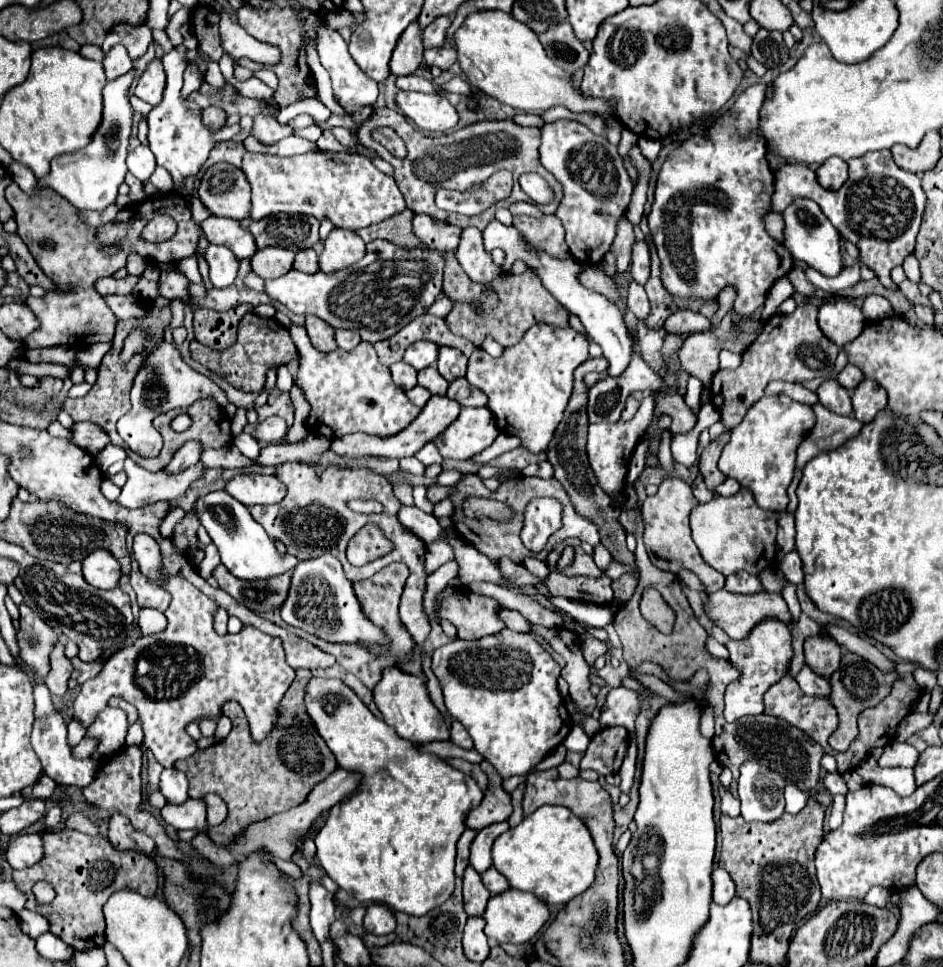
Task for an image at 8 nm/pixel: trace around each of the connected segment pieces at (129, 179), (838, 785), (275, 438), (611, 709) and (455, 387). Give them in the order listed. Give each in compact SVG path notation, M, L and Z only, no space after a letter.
M127 173L124 182L130 188L129 198L132 203L140 203L140 201L144 201L147 198L143 183L131 173Z
M826 773L826 775L822 777L822 783L824 783L824 787L826 787L832 795L836 795L836 793L846 795L846 793L848 793L848 787L846 787L846 783L842 781L842 777L840 777L838 773Z
M270 417L266 421L260 421L256 425L256 441L266 441L266 443L280 443L286 437L286 421L280 417Z
M616 687L608 693L608 699L602 707L600 725L602 727L624 725L628 729L628 723L634 723L638 713L640 713L640 695L626 687Z
M464 377L450 383L448 397L458 401L462 407L486 407L486 401L488 401L486 393L482 393L480 389L470 385Z

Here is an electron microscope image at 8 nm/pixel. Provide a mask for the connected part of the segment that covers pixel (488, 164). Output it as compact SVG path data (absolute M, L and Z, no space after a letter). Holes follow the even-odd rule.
M374 107L374 113L372 117L358 129L358 141L360 145L364 145L366 149L372 149L376 151L378 157L382 157L384 161L388 161L392 167L394 167L394 179L406 199L406 207L412 209L414 213L424 213L424 215L430 215L438 221L444 221L444 223L450 223L450 225L456 225L460 229L464 227L478 227L480 231L486 229L486 225L494 219L494 211L498 207L508 207L510 203L514 201L528 201L526 193L520 191L518 195L518 177L522 173L538 173L542 175L548 185L552 187L554 191L554 199L546 205L538 205L538 209L544 213L544 215L550 215L556 211L560 199L562 199L562 185L554 179L554 175L550 175L538 161L538 147L540 147L540 129L538 127L522 127L522 125L516 125L514 121L506 119L506 121L480 121L480 123L474 123L474 125L468 125L460 131L454 131L454 133L448 133L448 135L440 135L440 137L424 137L422 131L418 131L404 115L400 115L398 111L392 111L388 107ZM380 125L390 125L398 137L402 137L402 141L406 143L408 147L408 157L406 159L396 159L392 157L380 143L376 143L370 133L374 127L380 127ZM500 169L508 169L512 171L514 175L514 191L510 193L508 199L504 201L498 201L496 205L488 207L486 211L482 211L480 215L476 217L464 217L464 215L458 215L458 213L448 213L448 211L440 211L436 205L434 205L434 195L436 191L442 187L442 189L458 189L458 191L466 191L472 187L474 181L486 181L494 171L500 171Z

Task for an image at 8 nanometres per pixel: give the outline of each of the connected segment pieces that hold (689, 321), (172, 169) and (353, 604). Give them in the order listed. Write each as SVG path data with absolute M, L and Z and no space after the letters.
M680 309L676 311L666 323L664 323L666 333L676 333L676 335L694 335L694 333L704 333L710 329L710 319L706 319L700 313Z
M180 44L162 57L162 64L166 73L164 99L148 115L150 149L152 149L154 157L156 157L156 163L160 167L164 167L172 175L176 189L180 189L180 185L184 183L184 179L188 175L196 175L198 173L202 163L208 159L210 149L218 141L229 141L240 131L239 123L224 127L224 129L218 129L218 131L210 131L202 123L202 109L194 101L188 101L188 99L182 97L183 73L188 64L185 58L186 50L186 47Z
M322 555L318 559L300 561L294 567L288 597L280 607L280 617L288 625L304 629L306 633L312 633L330 643L390 647L388 635L384 635L384 631L378 625L366 619L362 605L358 603L358 597L354 595L352 583L346 579L340 561L332 555Z

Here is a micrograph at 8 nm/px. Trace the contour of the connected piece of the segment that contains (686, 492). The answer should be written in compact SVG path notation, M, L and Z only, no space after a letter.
M670 477L670 479L662 481L658 493L654 497L646 497L644 503L642 503L642 517L644 517L644 525L646 525L646 529L644 529L644 545L646 545L646 551L656 555L658 559L664 559L664 561L680 565L680 567L666 569L666 571L672 571L672 573L676 573L680 569L692 571L708 587L706 591L712 593L712 591L718 591L718 589L724 587L724 575L714 571L712 567L708 567L704 563L704 559L698 553L698 547L694 545L694 541L690 537L688 517L690 517L690 511L696 505L698 505L698 501L696 501L696 497L692 493L692 487L688 483L684 483L678 477Z

